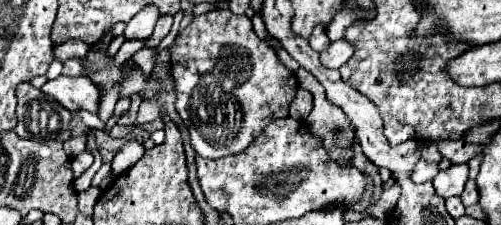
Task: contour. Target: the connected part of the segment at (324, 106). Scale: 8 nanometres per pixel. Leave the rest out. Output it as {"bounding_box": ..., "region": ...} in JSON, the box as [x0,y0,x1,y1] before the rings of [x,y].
{"bounding_box":[296,69,356,165],"region":[[[298,69],[296,77],[300,87],[308,89],[314,95],[314,107],[306,117],[310,133],[314,133],[322,141],[334,163],[350,165],[350,137],[356,137],[356,129],[350,121],[340,127],[340,117],[344,119],[344,115],[340,115],[340,109],[326,99],[322,85],[312,73],[308,73],[306,69]]]}

